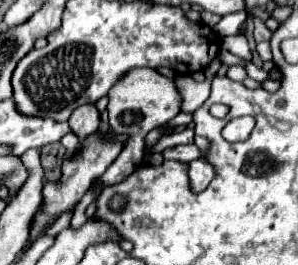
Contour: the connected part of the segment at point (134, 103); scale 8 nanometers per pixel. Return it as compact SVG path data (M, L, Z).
M139 67L139 69L131 71L131 73L127 73L123 79L119 79L119 83L115 83L115 87L111 87L109 105L107 105L109 125L111 125L111 129L115 133L129 135L129 141L127 141L125 149L119 153L119 157L105 171L105 175L99 177L105 185L121 183L127 175L131 175L137 169L137 165L141 165L145 135L151 129L161 127L167 121L171 121L181 111L181 101L183 101L183 97L179 95L175 79L169 79L169 77L161 75L161 73L157 73L155 69Z

